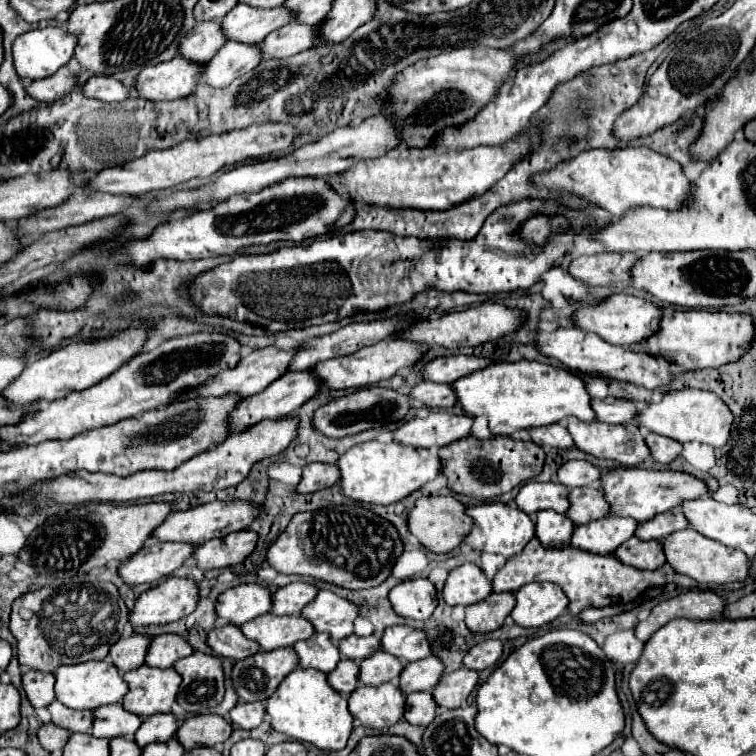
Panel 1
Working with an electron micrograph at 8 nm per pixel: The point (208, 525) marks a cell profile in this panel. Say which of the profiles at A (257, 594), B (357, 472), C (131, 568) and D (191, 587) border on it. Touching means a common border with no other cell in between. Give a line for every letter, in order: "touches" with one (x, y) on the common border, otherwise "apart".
A: apart
B: apart
C: touches (174, 541)
D: apart

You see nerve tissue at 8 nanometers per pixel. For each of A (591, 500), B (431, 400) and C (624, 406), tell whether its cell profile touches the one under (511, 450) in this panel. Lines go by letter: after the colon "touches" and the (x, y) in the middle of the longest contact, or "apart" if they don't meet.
A: apart
B: apart
C: apart

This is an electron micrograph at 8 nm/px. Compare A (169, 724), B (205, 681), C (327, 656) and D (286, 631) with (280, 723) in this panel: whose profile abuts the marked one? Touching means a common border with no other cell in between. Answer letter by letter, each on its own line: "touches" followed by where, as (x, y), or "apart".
A: apart
B: apart
C: touches (313, 668)
D: apart

